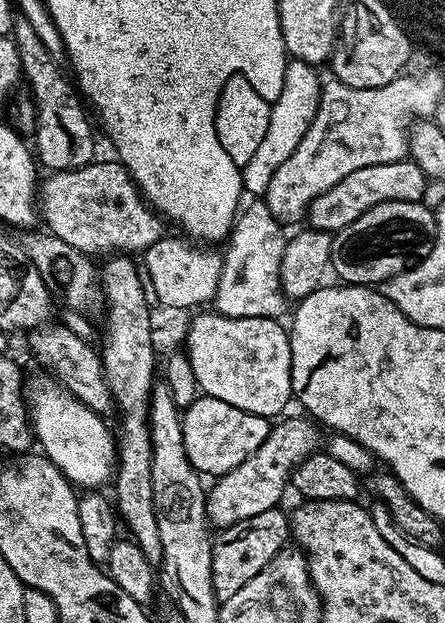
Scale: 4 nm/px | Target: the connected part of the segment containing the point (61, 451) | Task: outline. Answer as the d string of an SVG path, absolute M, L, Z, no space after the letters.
M39 374L27 381L26 403L30 409L30 423L39 451L48 457L58 470L80 490L96 490L113 479L118 463L117 437L107 428L105 417L90 410L78 398L65 390L57 380Z

